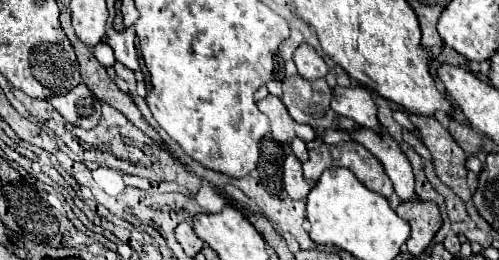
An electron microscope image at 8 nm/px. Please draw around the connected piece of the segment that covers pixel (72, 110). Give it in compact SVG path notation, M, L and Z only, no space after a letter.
M80 83L66 95L52 97L50 103L72 125L78 125L82 129L94 129L100 123L100 99L94 97L94 93L84 83Z

